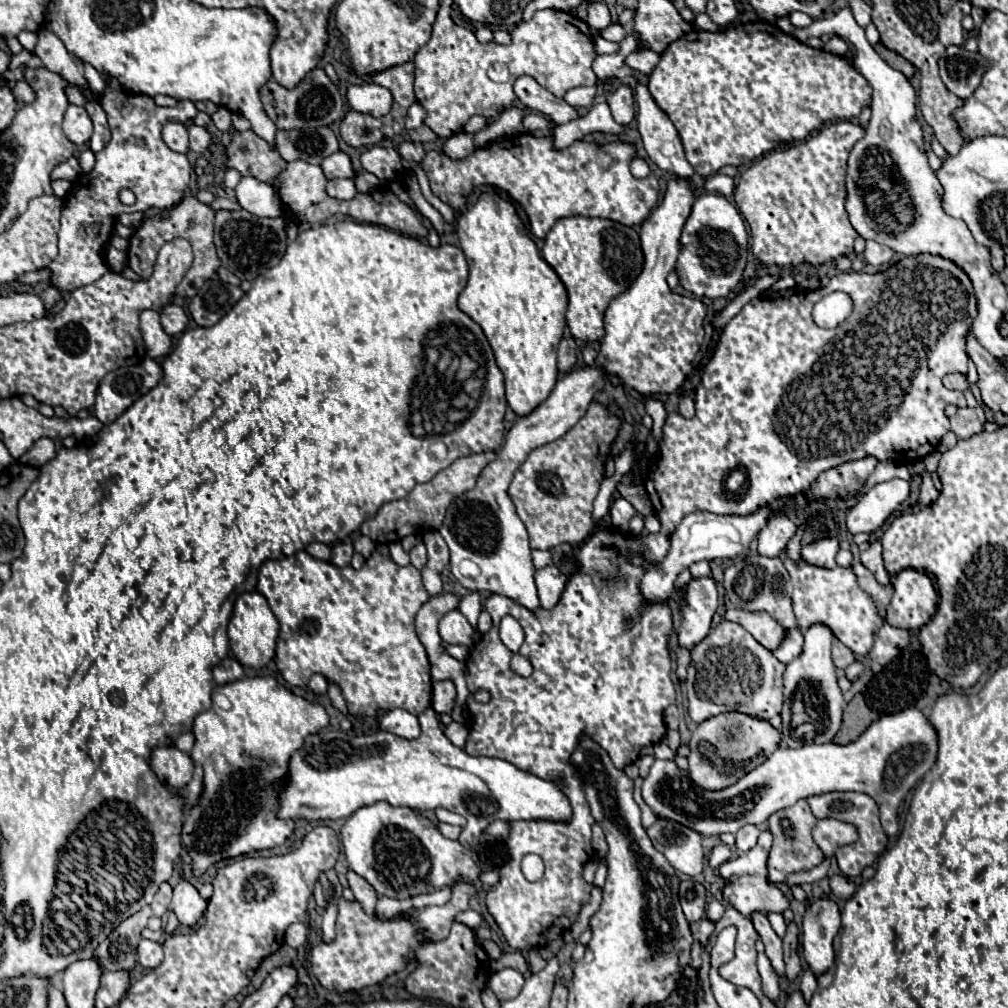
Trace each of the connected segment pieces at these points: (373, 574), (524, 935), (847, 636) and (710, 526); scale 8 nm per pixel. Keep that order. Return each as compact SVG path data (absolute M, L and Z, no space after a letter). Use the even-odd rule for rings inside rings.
M378 549L372 551L358 571L352 567L336 567L330 561L320 561L306 551L298 551L280 561L266 561L258 571L256 591L266 597L280 621L274 661L284 681L304 687L314 673L324 675L328 683L340 685L348 711L354 717L378 717L396 707L420 715L430 707L432 679L426 671L428 659L414 631L414 617L428 601L418 569L400 567Z
M574 817L570 823L514 821L510 825L512 831L506 841L508 861L502 867L500 883L488 891L486 905L508 945L524 951L530 947L542 947L564 929L570 929L580 913L580 907L588 901L592 887L584 883L582 867L594 855L590 847L594 817ZM528 853L540 855L546 865L544 877L536 883L528 883L520 871L520 861Z
M786 549L778 557L784 561L792 577L792 585L794 585L792 601L794 601L794 613L798 623L802 625L818 623L820 619L826 619L826 615L830 615L830 619L842 619L842 643L856 657L868 657L870 649L874 647L876 633L884 625L884 617L878 613L876 601L858 585L854 571L846 567L822 569L822 567L806 563L804 559L792 561Z
M760 507L758 511L750 515L714 515L706 511L696 511L686 515L676 531L670 537L670 551L664 557L662 563L658 563L652 571L646 571L642 581L640 581L640 593L642 599L648 603L658 603L674 593L674 581L676 577L688 569L696 561L712 561L712 559L732 559L738 553L744 553L754 539L754 535L766 525L770 515L768 507Z

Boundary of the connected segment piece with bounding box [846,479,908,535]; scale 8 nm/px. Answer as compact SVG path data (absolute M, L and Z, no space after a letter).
M892 479L878 483L868 489L854 507L848 509L846 525L852 535L872 533L898 509L898 505L908 497L908 481Z

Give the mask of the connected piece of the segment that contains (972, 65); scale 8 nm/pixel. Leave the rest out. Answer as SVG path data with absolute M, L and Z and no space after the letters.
M948 47L940 59L940 77L954 95L968 99L980 85L986 65L990 65L990 61L978 51L970 53L966 47Z

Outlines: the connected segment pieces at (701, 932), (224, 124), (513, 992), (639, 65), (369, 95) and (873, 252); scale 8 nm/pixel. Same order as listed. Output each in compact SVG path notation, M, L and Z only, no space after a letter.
M702 919L702 921L700 921L700 929L698 929L698 941L700 941L702 947L706 945L708 937L712 935L712 931L714 931L714 923L712 923L710 919Z
M218 107L216 113L212 115L212 121L214 121L214 125L216 125L220 131L228 131L230 125L232 125L232 113L230 113L228 109L224 109L224 107Z
M502 969L502 971L494 973L488 981L488 987L502 1001L514 999L522 991L522 985L524 985L524 975L514 969Z
M638 49L638 51L634 51L634 53L630 53L630 55L626 57L625 63L629 67L632 67L634 71L642 73L642 75L650 75L652 69L656 67L658 59L660 59L658 53L650 51L650 49Z
M362 83L352 85L348 89L348 103L358 113L368 113L372 117L384 117L394 103L390 89L376 85L376 83Z
M866 241L866 251L864 251L864 257L866 257L866 263L870 265L886 265L892 261L894 257L894 251L882 243L876 243L876 241Z

